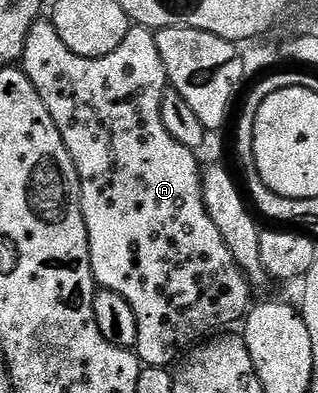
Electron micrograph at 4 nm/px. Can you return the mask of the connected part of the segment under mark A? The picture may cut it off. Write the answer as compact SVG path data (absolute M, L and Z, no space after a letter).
M39 18L32 25L28 33L28 41L24 41L24 53L20 60L22 72L36 85L36 93L40 93L48 113L52 113L52 121L56 121L56 129L60 129L60 137L64 137L64 145L72 157L80 177L80 193L82 194L82 212L84 225L88 229L88 249L90 250L90 264L94 274L94 282L99 288L120 293L128 305L132 305L132 313L136 313L136 341L138 342L136 354L147 367L169 368L170 363L177 364L183 353L199 346L203 341L217 336L223 329L230 329L234 322L245 320L251 306L250 290L252 284L240 265L235 263L228 245L224 245L224 237L220 237L220 229L216 229L216 221L208 217L208 209L204 205L202 196L202 171L198 167L198 159L191 148L180 145L168 129L164 129L164 117L160 113L162 98L168 90L168 80L164 61L160 61L160 49L156 49L155 32L149 27L131 26L128 37L120 41L120 49L112 49L99 59L80 57L60 41L60 33L56 33L53 22L49 18Z

